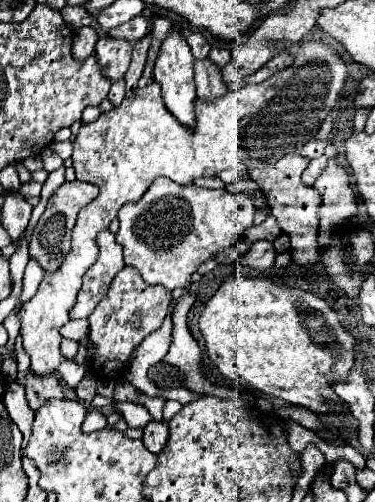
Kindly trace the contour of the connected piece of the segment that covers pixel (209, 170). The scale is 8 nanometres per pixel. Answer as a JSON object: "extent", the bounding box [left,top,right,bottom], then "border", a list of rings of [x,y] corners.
{"extent":[20,41,346,377],"border":[[[312,41],[308,45],[308,53],[326,53],[326,59],[322,63],[286,67],[282,73],[282,85],[278,85],[276,89],[266,87],[266,85],[246,85],[238,91],[228,91],[224,97],[210,101],[210,103],[196,101],[194,103],[194,109],[196,109],[194,133],[188,127],[180,125],[174,119],[174,115],[166,109],[162,95],[160,95],[160,85],[156,81],[152,81],[144,89],[140,89],[134,99],[124,99],[118,107],[102,113],[96,121],[80,127],[80,133],[74,139],[74,153],[72,153],[76,179],[98,185],[100,195],[78,213],[78,221],[72,231],[72,249],[64,257],[60,271],[46,273],[36,297],[20,307],[20,319],[22,319],[20,333],[24,337],[24,351],[32,359],[34,375],[40,375],[40,377],[52,375],[58,369],[58,365],[64,361],[64,357],[60,353],[60,339],[62,339],[60,327],[68,321],[68,311],[76,303],[76,293],[82,285],[82,275],[96,261],[98,231],[108,229],[110,221],[118,215],[118,211],[124,203],[138,201],[156,177],[168,177],[174,183],[188,185],[196,177],[216,177],[220,171],[234,167],[236,159],[240,159],[240,163],[246,169],[254,169],[260,163],[274,163],[282,155],[286,155],[290,151],[298,151],[298,147],[302,147],[302,143],[306,143],[306,139],[312,139],[318,133],[326,115],[332,111],[340,89],[344,87],[346,65],[322,41]]]}

